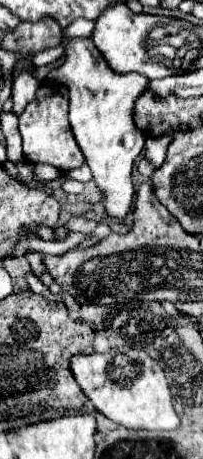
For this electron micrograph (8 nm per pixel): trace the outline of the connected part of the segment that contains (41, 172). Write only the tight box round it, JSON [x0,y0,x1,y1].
[32,165,60,183]

